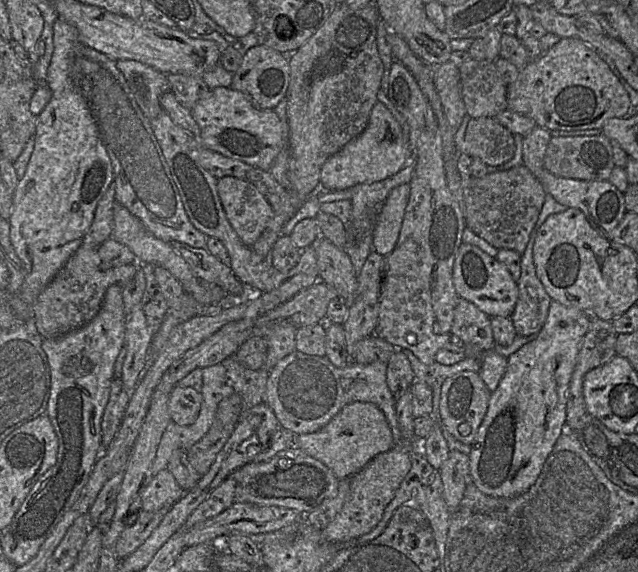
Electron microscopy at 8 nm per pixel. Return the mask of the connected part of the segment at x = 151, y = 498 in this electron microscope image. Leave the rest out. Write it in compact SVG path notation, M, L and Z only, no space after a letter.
M167 469L157 473L140 495L141 509L148 512L171 507L185 494Z

